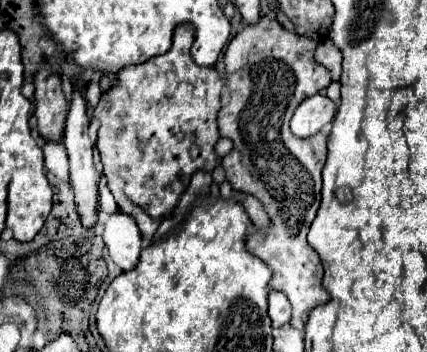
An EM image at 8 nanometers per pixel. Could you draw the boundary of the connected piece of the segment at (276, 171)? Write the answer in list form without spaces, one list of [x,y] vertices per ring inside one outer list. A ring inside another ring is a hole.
[[[267,16],[259,18],[259,24],[251,24],[243,28],[227,46],[225,52],[225,70],[231,100],[225,108],[219,110],[219,134],[233,142],[233,150],[223,158],[223,168],[227,172],[227,180],[231,182],[233,190],[253,194],[265,206],[273,226],[269,230],[255,230],[247,236],[247,250],[259,256],[269,268],[273,270],[273,278],[269,282],[269,290],[281,290],[293,306],[293,326],[299,328],[301,314],[309,312],[311,308],[325,304],[329,294],[321,286],[323,266],[317,252],[307,242],[309,226],[317,214],[321,202],[321,170],[327,160],[327,136],[311,136],[311,138],[297,138],[289,130],[289,120],[299,102],[307,96],[313,96],[331,84],[331,72],[317,64],[313,52],[317,42],[311,38],[303,38],[295,32],[287,32],[277,20]]]

